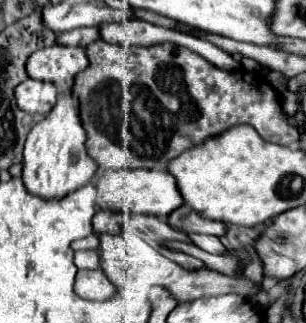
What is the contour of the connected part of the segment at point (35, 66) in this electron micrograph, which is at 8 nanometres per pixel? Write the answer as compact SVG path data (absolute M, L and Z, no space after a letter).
M60 46L42 48L28 58L28 76L34 80L48 80L56 86L72 84L76 74L88 66L86 50L82 46Z

